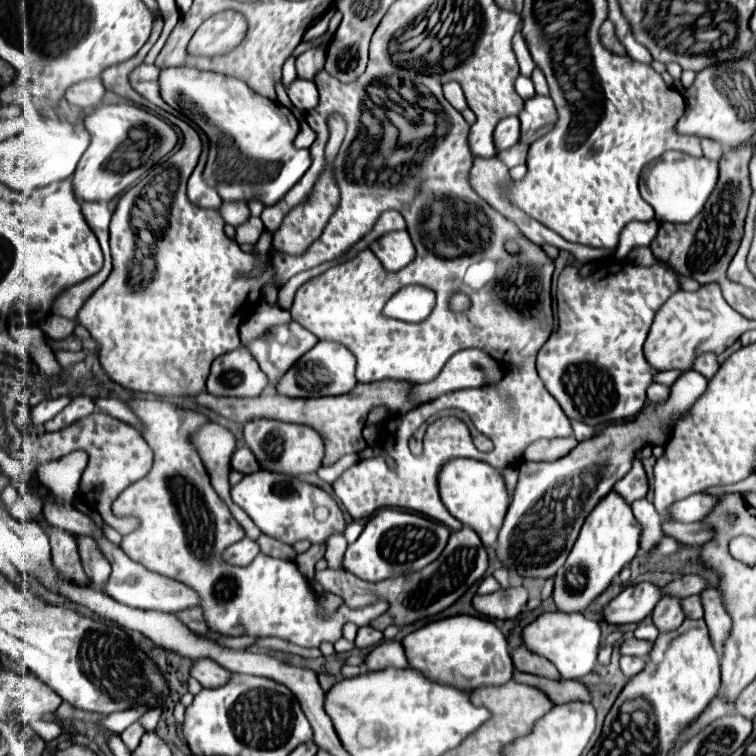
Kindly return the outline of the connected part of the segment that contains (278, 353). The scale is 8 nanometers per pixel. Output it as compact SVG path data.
M291 322L275 326L263 338L253 340L245 346L257 358L261 370L269 378L269 384L275 386L277 380L285 374L285 370L289 370L299 360L299 356L303 356L317 342L319 338L313 336L307 328L297 322Z

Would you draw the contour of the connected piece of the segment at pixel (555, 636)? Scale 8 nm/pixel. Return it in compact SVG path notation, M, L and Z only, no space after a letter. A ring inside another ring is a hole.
M545 612L537 616L531 624L527 624L521 632L523 646L539 656L545 656L561 674L561 678L581 678L589 674L595 666L599 644L601 644L601 628L597 620L585 618L583 614L565 614L565 612Z

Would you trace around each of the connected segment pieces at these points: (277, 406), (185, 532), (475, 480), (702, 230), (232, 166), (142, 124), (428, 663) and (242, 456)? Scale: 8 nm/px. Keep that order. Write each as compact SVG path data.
M381 380L381 382L357 384L351 392L347 392L343 396L327 396L327 398L287 398L277 392L261 394L257 398L215 398L215 396L203 392L195 400L201 406L205 406L205 408L209 408L209 410L233 420L233 422L239 422L239 424L245 424L253 418L273 418L273 420L281 420L281 422L295 422L295 424L313 426L325 438L323 464L329 466L335 460L339 460L341 456L361 452L365 448L365 440L361 436L361 430L365 426L365 420L367 420L367 414L371 412L371 408L385 406L393 416L397 416L397 414L403 416L405 412L413 410L415 408L411 402L413 386L415 384L409 384L409 382Z
M159 398L129 400L129 408L139 418L143 426L141 434L153 450L155 460L149 474L127 486L113 502L113 512L117 516L137 516L141 520L141 526L135 532L123 536L121 548L131 560L143 564L147 570L159 572L197 590L211 632L215 630L225 636L249 634L257 638L279 636L293 644L311 648L319 646L323 640L339 640L345 622L367 626L371 620L385 614L389 604L379 600L357 610L343 604L329 620L323 620L317 614L319 598L293 560L257 556L249 566L237 568L225 564L221 560L223 550L241 540L245 530L233 520L227 504L213 490L205 464L191 442L193 432L201 428L201 424L207 424L209 418L193 410L177 408Z
M469 458L451 460L439 472L439 492L441 502L445 504L449 514L463 522L463 526L473 528L479 534L484 547L493 546L509 506L509 494L501 478L501 472L485 462L475 462Z
M749 142L737 148L727 148L723 152L723 156L719 158L717 188L711 192L705 208L689 224L661 224L655 240L651 242L651 252L655 258L669 262L677 272L695 278L699 284L721 282L725 278L727 266L733 260L743 238L743 222L753 192L749 180L751 156L753 146Z
M181 66L161 70L159 88L163 102L175 108L179 114L183 114L189 122L193 122L197 130L203 130L205 136L209 138L209 152L203 168L203 180L219 192L223 202L259 200L265 206L273 206L297 184L297 180L309 168L309 150L297 150L293 146L293 140L299 132L297 118L285 106L279 108L273 100L253 92L245 82L219 72L203 72L197 68Z
M131 102L103 104L85 116L83 124L91 136L91 144L73 174L73 192L79 202L109 202L135 184L151 166L167 160L179 144L179 134L171 124Z
M451 616L435 620L401 640L409 666L421 670L433 682L455 686L457 690L469 692L481 686L501 686L513 678L513 662L509 646L501 630L477 616Z
M247 446L235 450L235 454L231 456L231 468L233 470L239 470L243 474L249 474L249 472L255 472L259 470L261 466L257 464L257 458L253 456L253 452L249 452Z

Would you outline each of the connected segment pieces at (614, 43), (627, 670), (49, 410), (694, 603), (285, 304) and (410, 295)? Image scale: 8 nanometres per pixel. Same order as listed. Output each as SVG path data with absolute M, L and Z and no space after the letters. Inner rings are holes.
M605 20L605 22L601 24L601 28L599 28L599 38L601 38L601 44L603 44L609 52L613 52L613 54L617 54L617 56L625 56L625 48L623 48L621 42L617 40L615 30L613 30L613 24L611 24L609 20Z
M621 656L621 660L619 660L619 668L621 668L621 672L629 678L629 676L639 674L639 672L645 668L645 662L647 662L647 658L637 658L637 656Z
M59 396L55 400L47 400L47 402L37 404L33 408L33 424L41 428L47 420L51 420L55 414L59 414L69 402L71 402L71 396Z
M699 596L683 598L681 606L683 606L683 612L685 612L687 618L703 618L703 606L701 606Z
M315 266L315 268L311 268L311 270L303 270L303 272L299 272L297 276L293 276L293 280L289 280L289 282L279 290L279 302L277 302L277 304L279 304L281 308L289 310L291 304L293 304L293 296L295 296L295 292L297 292L297 288L299 288L301 284L305 284L307 280L319 276L319 274L321 274L321 270L317 270L317 266Z
M423 286L401 288L383 308L383 316L405 322L425 320L435 306L435 294Z

